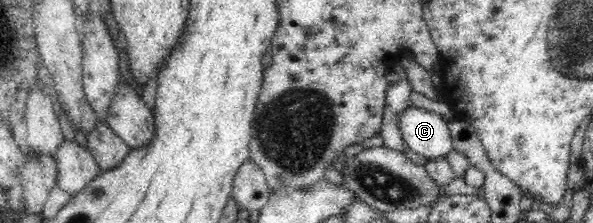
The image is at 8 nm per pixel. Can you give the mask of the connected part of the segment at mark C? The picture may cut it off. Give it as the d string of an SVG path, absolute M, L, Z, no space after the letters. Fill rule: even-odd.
M410 105L406 111L402 111L398 128L402 132L407 148L426 159L440 159L452 151L452 135L449 134L450 128L448 127L450 120L452 119L444 119L443 115L438 115L435 111Z

